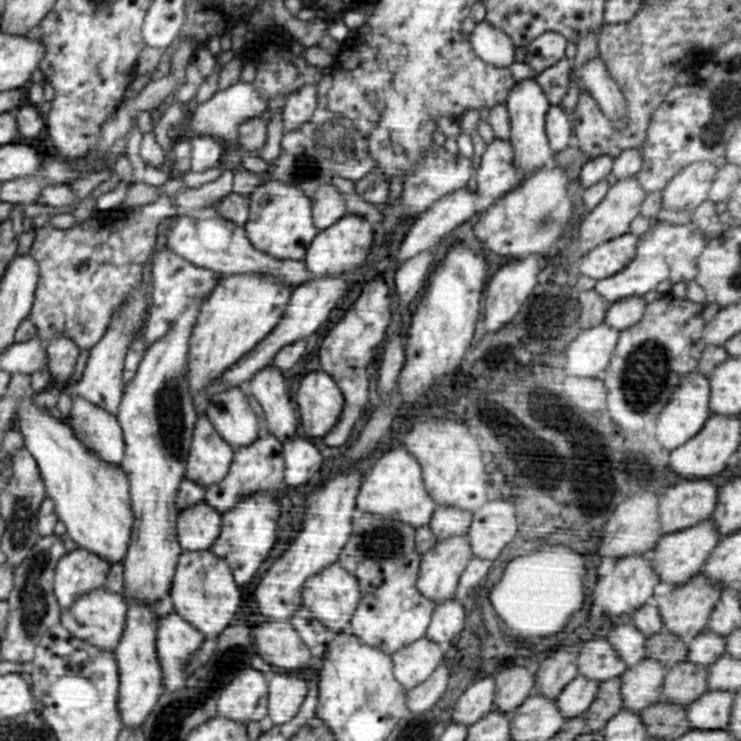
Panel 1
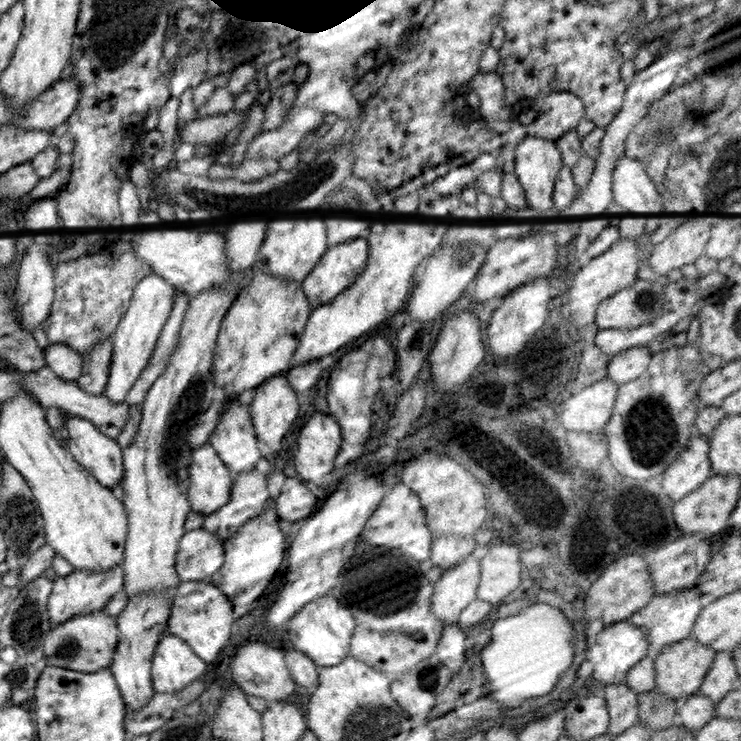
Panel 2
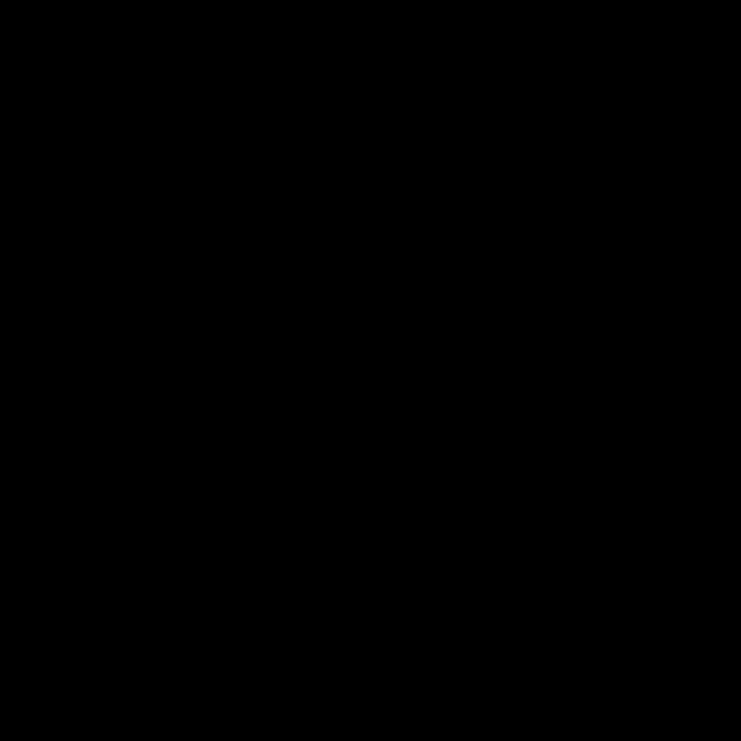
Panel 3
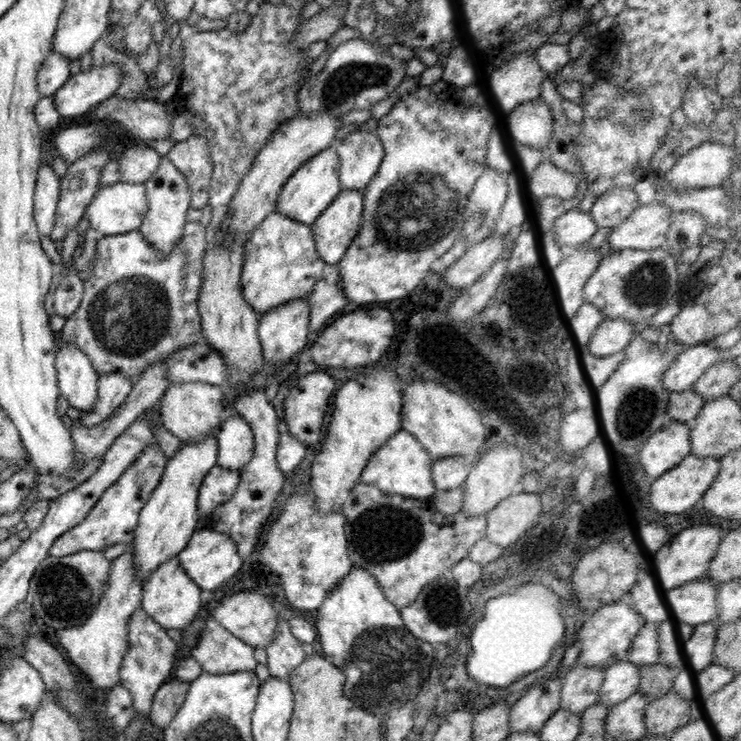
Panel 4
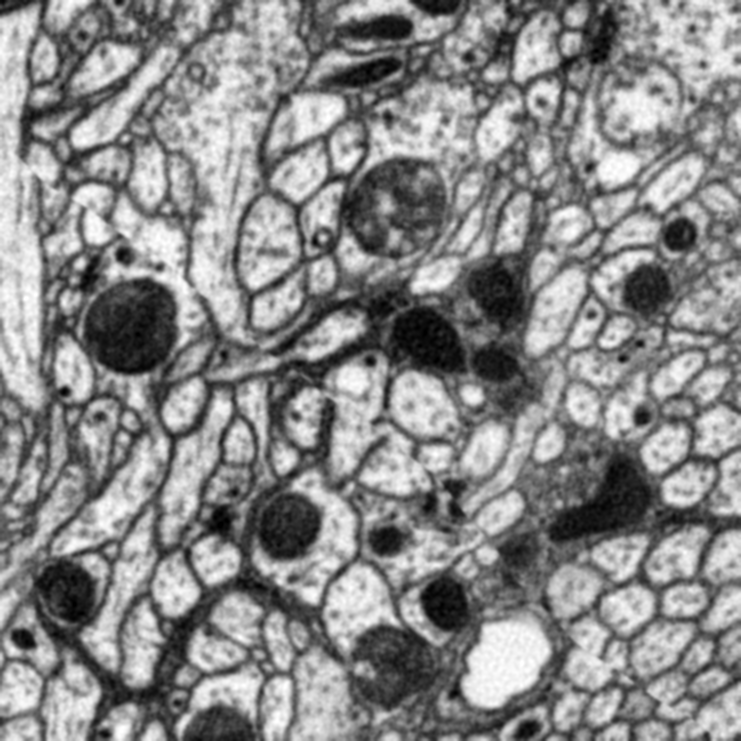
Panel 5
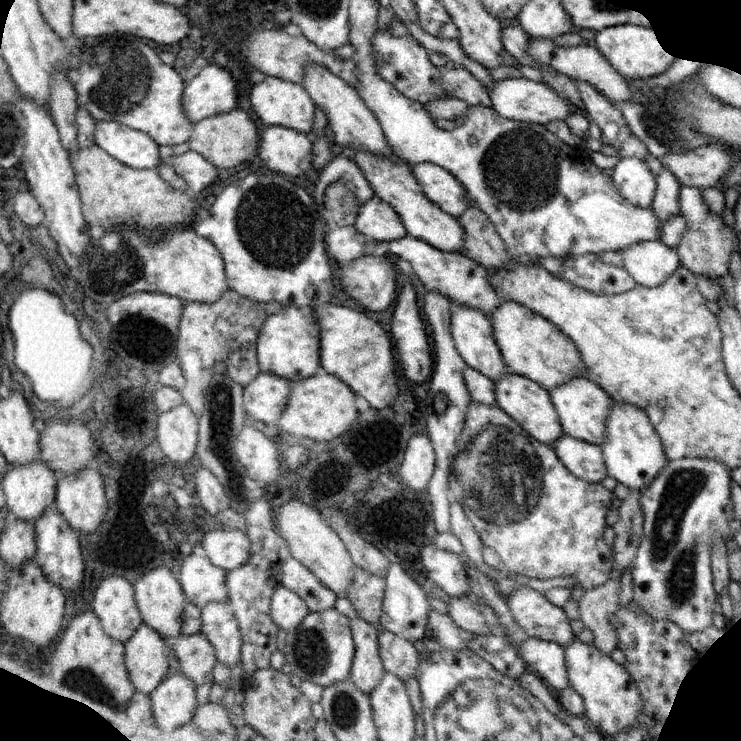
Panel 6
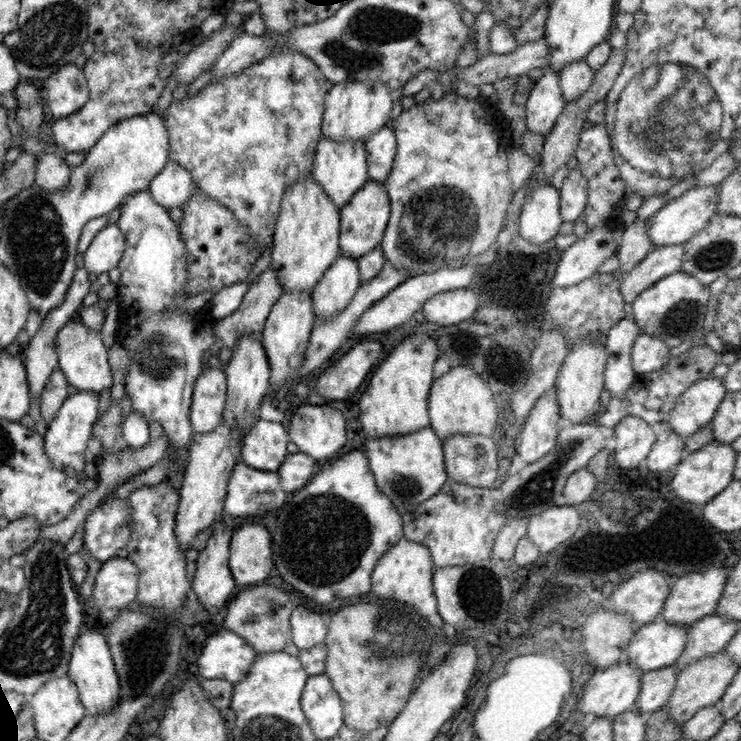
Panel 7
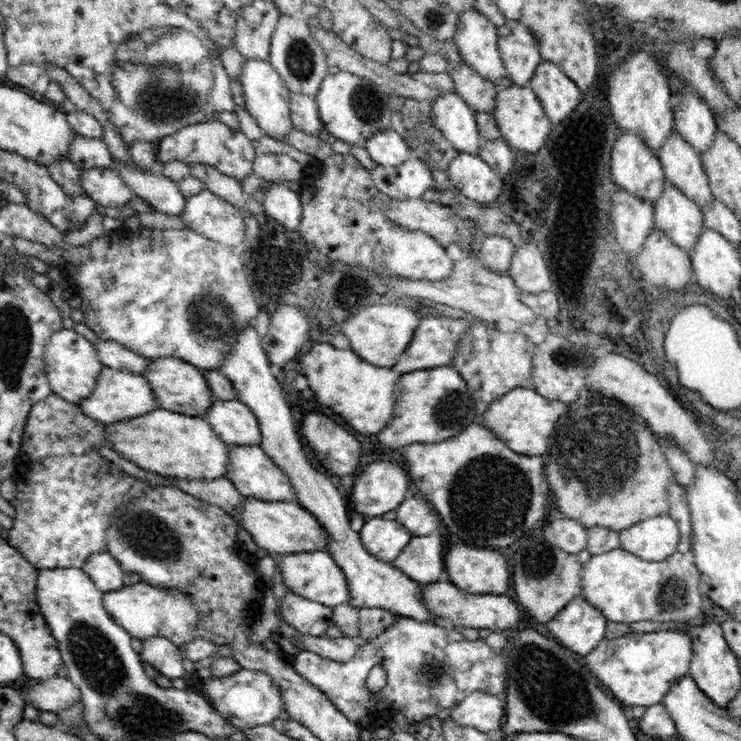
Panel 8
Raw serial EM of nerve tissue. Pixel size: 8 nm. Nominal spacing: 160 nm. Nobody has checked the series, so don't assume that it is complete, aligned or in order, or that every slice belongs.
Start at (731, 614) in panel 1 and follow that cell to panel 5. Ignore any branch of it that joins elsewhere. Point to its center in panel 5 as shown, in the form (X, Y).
(701, 655)

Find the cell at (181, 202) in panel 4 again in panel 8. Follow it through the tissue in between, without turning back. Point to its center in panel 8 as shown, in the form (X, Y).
(107, 575)

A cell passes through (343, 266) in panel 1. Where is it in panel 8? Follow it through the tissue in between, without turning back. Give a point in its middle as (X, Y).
(179, 387)

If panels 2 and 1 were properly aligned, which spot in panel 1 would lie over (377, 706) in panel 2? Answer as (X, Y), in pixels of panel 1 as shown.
(380, 662)

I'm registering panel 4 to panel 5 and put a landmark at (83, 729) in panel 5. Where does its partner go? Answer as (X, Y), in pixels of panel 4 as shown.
(79, 722)

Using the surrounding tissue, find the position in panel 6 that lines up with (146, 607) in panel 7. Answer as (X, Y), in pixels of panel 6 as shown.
(303, 40)

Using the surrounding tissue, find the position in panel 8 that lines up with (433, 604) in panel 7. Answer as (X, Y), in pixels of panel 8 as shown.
(581, 406)

